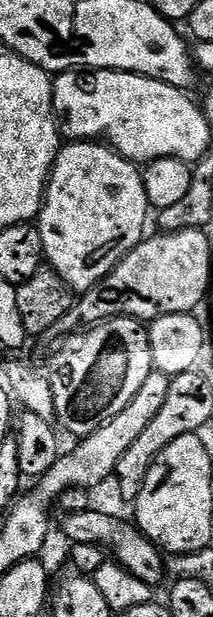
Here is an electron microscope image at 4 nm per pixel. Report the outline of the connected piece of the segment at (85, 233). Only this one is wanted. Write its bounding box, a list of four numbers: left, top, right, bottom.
[37,141,149,293]

